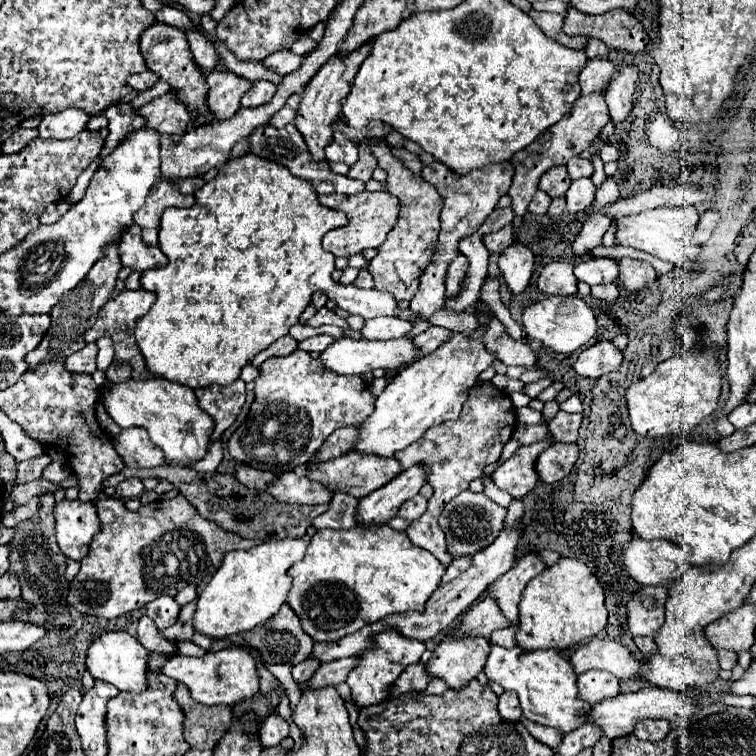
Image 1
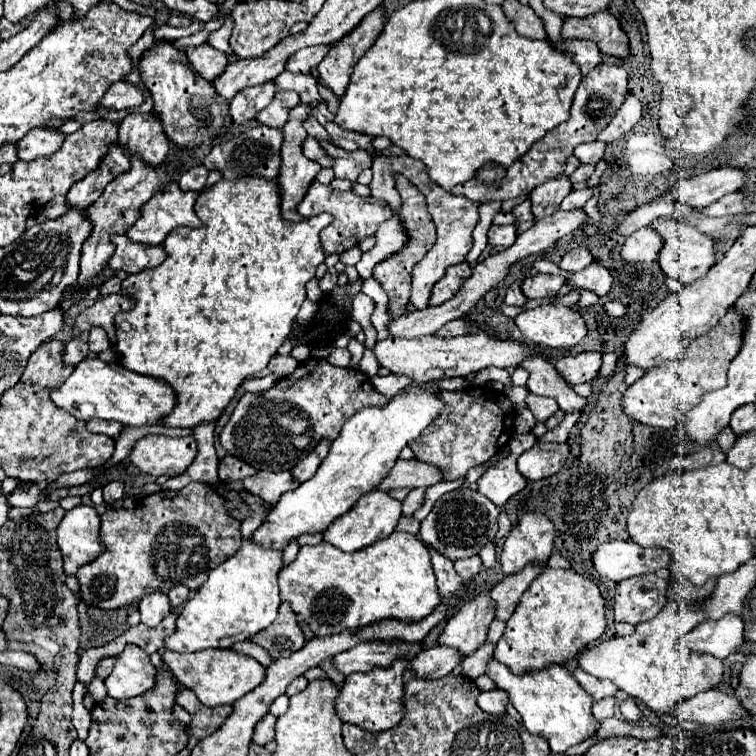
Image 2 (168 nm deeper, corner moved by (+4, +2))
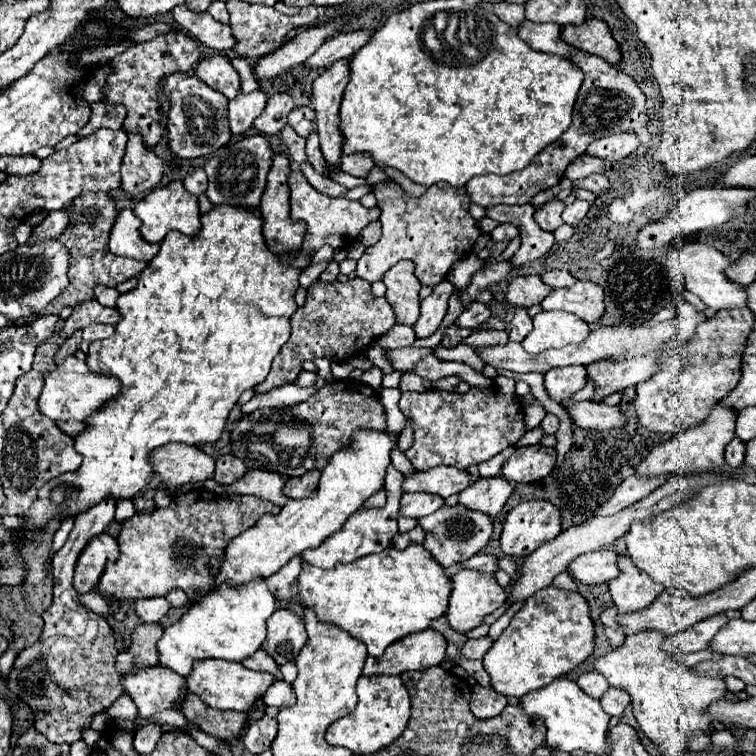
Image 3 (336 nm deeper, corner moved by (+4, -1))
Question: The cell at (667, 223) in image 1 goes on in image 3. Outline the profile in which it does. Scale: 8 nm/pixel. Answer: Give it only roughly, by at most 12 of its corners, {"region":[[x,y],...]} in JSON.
{"region":[[686,243],[668,267],[710,309],[746,305],[724,277],[730,261],[712,245]]}

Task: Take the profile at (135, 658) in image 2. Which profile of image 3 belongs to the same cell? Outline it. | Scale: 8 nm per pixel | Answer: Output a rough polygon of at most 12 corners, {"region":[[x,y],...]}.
{"region":[[162,665],[134,667],[122,689],[148,721],[186,689]]}

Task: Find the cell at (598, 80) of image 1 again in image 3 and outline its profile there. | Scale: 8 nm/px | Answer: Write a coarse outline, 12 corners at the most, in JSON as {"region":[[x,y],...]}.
{"region":[[524,21],[518,35],[536,51],[572,61],[576,47],[562,41],[560,25]]}

